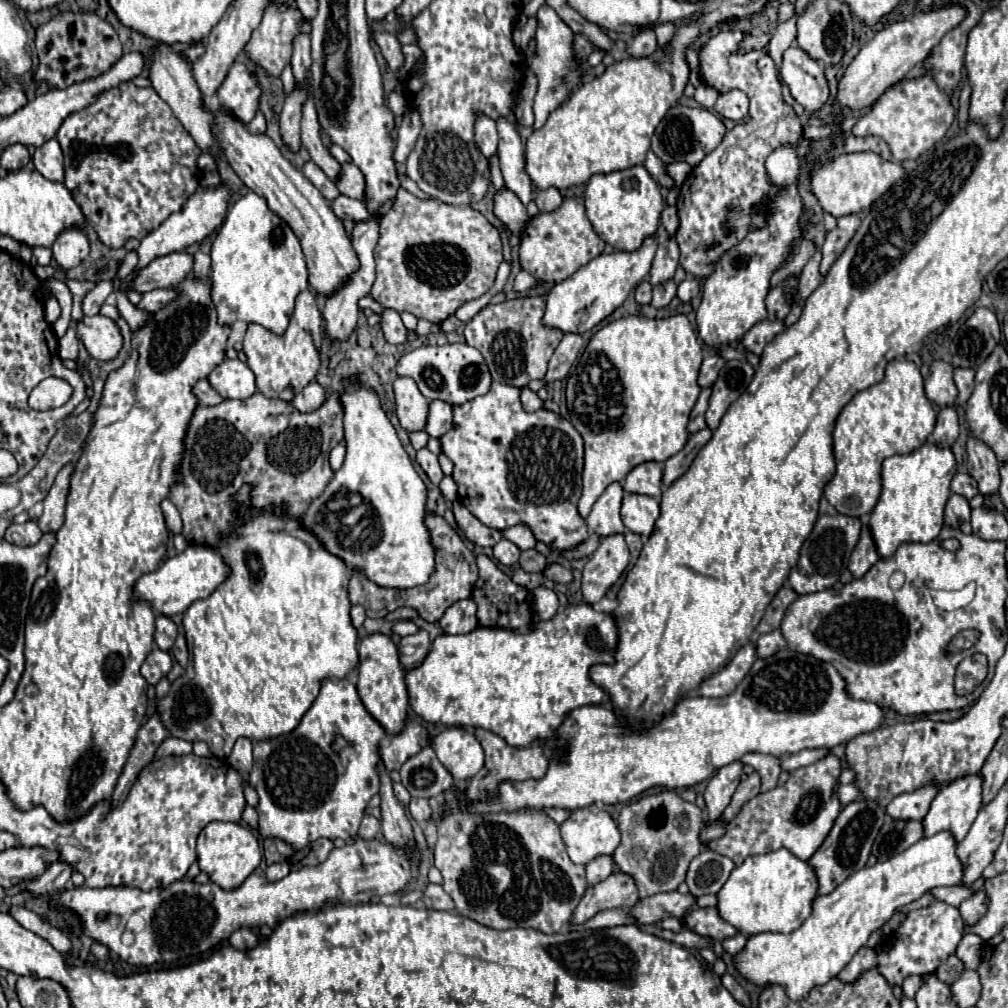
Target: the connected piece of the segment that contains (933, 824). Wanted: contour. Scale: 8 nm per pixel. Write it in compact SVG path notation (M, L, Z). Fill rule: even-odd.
M968 775L948 783L932 801L928 815L922 819L924 837L948 831L956 843L964 839L982 805L982 777Z

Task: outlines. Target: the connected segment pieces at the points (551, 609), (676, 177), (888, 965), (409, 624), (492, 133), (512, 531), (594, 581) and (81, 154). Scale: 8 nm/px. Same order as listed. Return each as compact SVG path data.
M538 587L532 591L532 595L534 595L534 619L536 621L546 621L552 615L556 615L560 603L558 603L558 597L554 591Z
M670 163L670 165L666 167L666 171L668 171L668 175L672 177L674 185L680 187L680 185L684 183L684 179L688 177L688 173L692 171L692 167L690 167L688 163Z
M940 899L930 903L924 909L906 913L906 919L900 923L900 927L890 935L890 949L876 951L870 947L862 947L852 961L840 971L838 979L844 983L854 983L864 971L876 969L890 987L902 985L902 981L908 975L928 975L934 973L940 963L944 963L950 955L954 955L960 939L964 937L964 921L960 917L958 907L952 907Z
M398 621L394 626L393 626L393 633L399 635L400 637L405 637L408 635L412 635L414 633L417 633L418 631L417 625L413 621Z
M478 113L476 127L474 127L474 139L476 139L480 151L484 153L484 157L492 157L498 149L498 131L496 131L494 119Z
M514 525L514 527L508 527L502 531L502 535L512 541L514 545L518 545L520 549L532 549L536 545L536 539L532 535L532 531L524 525Z
M622 533L608 535L600 547L590 555L582 571L582 595L584 603L600 601L606 591L618 581L622 571L628 567L630 553Z
M132 81L120 83L104 91L96 103L82 111L70 113L60 125L58 143L64 151L66 179L64 185L74 195L90 227L98 233L100 241L112 249L124 247L128 239L144 239L150 231L160 227L172 211L180 211L184 199L198 187L198 165L196 159L202 153L190 133L172 115L166 101L158 97L152 87L136 87Z

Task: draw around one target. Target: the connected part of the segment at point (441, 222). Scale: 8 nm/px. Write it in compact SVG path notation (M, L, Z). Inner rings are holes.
M400 187L394 203L386 215L382 215L380 239L376 245L376 281L370 295L382 305L396 309L398 313L412 313L418 319L442 323L456 313L466 301L482 297L494 283L498 265L502 263L502 239L500 231L476 209L454 207L436 199L418 199Z

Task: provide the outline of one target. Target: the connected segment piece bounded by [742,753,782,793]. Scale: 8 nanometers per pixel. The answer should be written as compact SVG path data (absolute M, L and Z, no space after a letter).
M748 753L748 755L742 757L742 763L744 765L752 765L758 771L758 775L762 777L762 793L776 787L778 775L782 771L778 757L774 757L774 755L760 755L760 753Z

